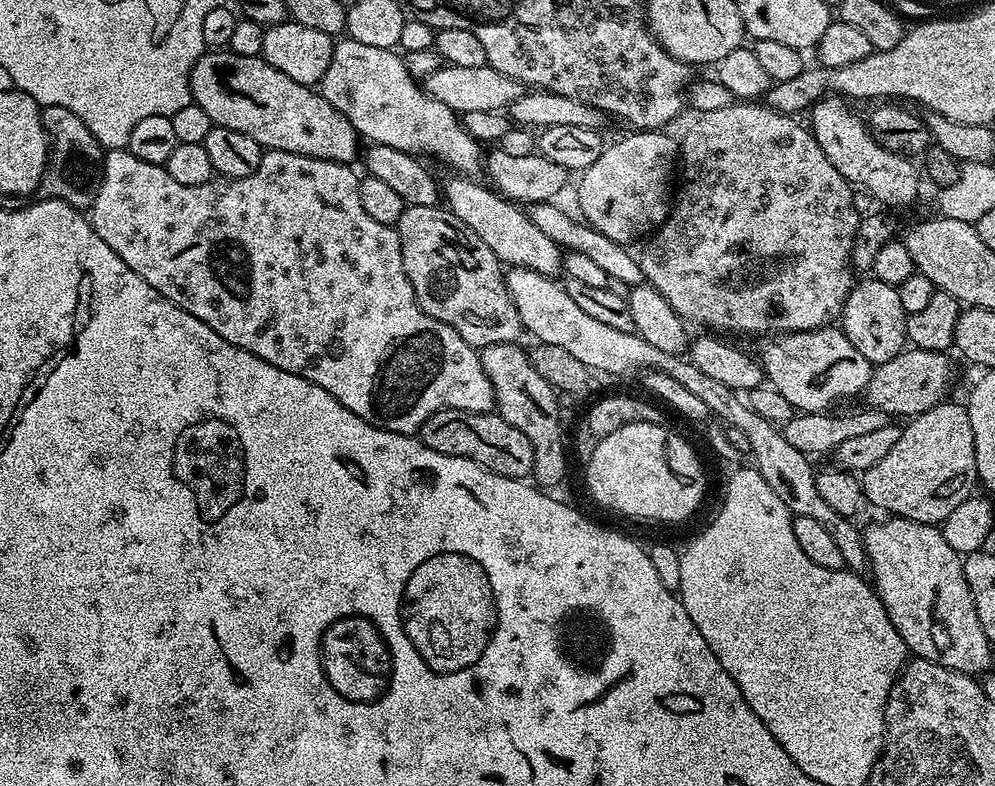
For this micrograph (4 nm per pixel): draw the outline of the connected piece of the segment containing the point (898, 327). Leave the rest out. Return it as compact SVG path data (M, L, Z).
M867 278L861 282L853 283L848 291L844 308L840 311L839 327L844 329L846 338L854 342L854 346L873 366L882 362L890 362L906 347L908 335L906 322L908 321L900 289L895 284L887 284L875 278Z

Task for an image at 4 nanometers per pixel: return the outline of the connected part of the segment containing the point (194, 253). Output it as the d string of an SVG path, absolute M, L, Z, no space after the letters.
M113 148L104 158L98 194L90 209L90 223L98 238L102 238L102 242L106 242L106 246L110 246L110 250L114 250L114 254L118 254L118 258L122 258L122 262L134 270L134 274L146 278L146 282L150 282L158 294L182 310L194 314L194 318L206 322L206 326L210 326L214 334L226 338L226 342L262 358L262 362L270 362L270 366L278 366L278 370L286 370L286 374L298 374L306 378L306 382L322 386L326 394L338 398L346 410L358 414L358 418L366 422L411 436L419 433L426 418L438 410L457 408L471 412L493 411L496 395L490 386L490 378L486 378L482 370L479 351L471 348L466 338L458 334L458 330L446 326L446 322L438 322L438 318L422 310L414 294L414 286L410 286L410 278L406 278L400 235L393 225L374 222L374 218L366 214L358 194L360 176L354 169L347 164L310 158L306 154L268 150L265 151L258 170L254 170L250 178L238 178L224 183L209 182L202 186L182 186L182 182L174 182L174 178L170 178L167 167L142 162L123 148Z

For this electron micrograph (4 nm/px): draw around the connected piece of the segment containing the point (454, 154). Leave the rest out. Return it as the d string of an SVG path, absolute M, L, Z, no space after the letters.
M347 38L337 39L332 45L330 66L326 66L326 74L318 88L328 99L330 106L337 108L365 141L382 146L394 146L394 150L419 154L424 158L437 156L442 163L453 168L453 173L461 176L476 178L481 175L486 164L486 152L480 141L465 128L464 121L457 112L450 110L450 106L438 102L438 98L424 91L410 74L410 70L406 70L403 55L399 51L365 46L363 42L354 42Z

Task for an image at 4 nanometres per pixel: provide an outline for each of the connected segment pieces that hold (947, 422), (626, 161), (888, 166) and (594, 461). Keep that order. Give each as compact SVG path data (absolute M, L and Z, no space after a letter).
M941 402L936 404L930 410L926 410L922 414L911 417L907 421L908 425L903 425L900 428L900 437L898 443L891 448L891 450L883 456L878 463L872 468L868 468L862 474L863 483L863 499L869 504L872 503L874 507L881 508L881 513L891 514L893 516L901 516L902 518L910 518L914 522L922 522L923 524L934 524L937 526L943 525L946 518L950 518L950 514L954 514L954 510L958 510L958 506L962 506L962 502L967 500L969 496L973 495L978 488L978 477L976 475L976 455L974 454L974 430L970 427L970 414L967 407L963 403L948 404L949 402Z
M632 130L627 133L629 136L624 136L621 140L616 140L605 147L604 152L598 158L598 162L594 162L594 166L590 166L585 172L579 173L578 180L580 185L576 188L576 200L580 203L579 215L590 225L594 230L598 230L602 234L606 234L606 238L610 238L614 242L628 246L631 245L631 240L636 240L639 236L647 237L649 234L655 233L656 229L664 223L664 219L669 214L670 205L674 200L674 188L672 192L672 171L677 171L678 168L678 140L672 136L667 136L669 133L664 130Z
M831 94L812 105L810 131L818 146L822 146L822 154L826 154L830 166L834 166L834 170L838 170L838 174L842 174L842 178L846 178L849 184L859 191L861 188L862 191L869 192L880 203L877 205L893 210L892 208L904 208L907 204L914 203L920 192L921 169L917 165L915 168L912 165L915 163L909 157L899 156L897 152L882 147L873 138L872 129L865 117L863 120L851 107L855 108L847 99Z
M631 424L606 434L606 438L595 441L596 449L588 460L584 476L588 479L588 492L604 508L633 516L636 520L657 520L660 524L676 524L696 512L704 496L704 468L696 452L676 432L664 424Z

